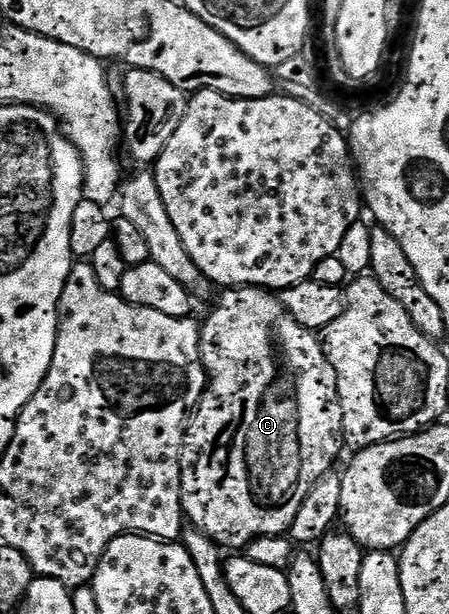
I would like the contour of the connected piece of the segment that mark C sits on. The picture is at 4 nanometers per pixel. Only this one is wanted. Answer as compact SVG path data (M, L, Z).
M229 287L217 301L217 306L209 313L209 318L201 325L201 360L209 378L201 403L197 406L185 430L185 446L181 448L181 512L184 520L192 528L205 533L225 551L244 550L251 542L261 537L279 537L288 534L291 523L295 523L295 515L299 515L299 507L303 507L303 499L311 495L321 478L334 468L337 456L343 450L343 407L339 399L337 372L325 354L324 344L314 330L295 323L295 319L287 311L287 307L276 292L268 289L252 287Z

